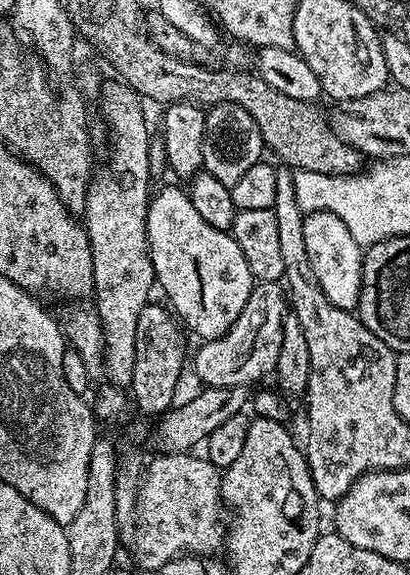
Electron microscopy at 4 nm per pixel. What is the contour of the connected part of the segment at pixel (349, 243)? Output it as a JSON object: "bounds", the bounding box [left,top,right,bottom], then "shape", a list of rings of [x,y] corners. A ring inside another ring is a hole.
{"bounds":[304,212,364,310],"shape":[[[307,212],[304,215],[304,247],[308,250],[308,262],[312,262],[312,274],[316,274],[316,282],[320,282],[320,290],[324,290],[328,302],[347,310],[357,309],[364,248],[348,234],[348,226],[331,212]]]}

